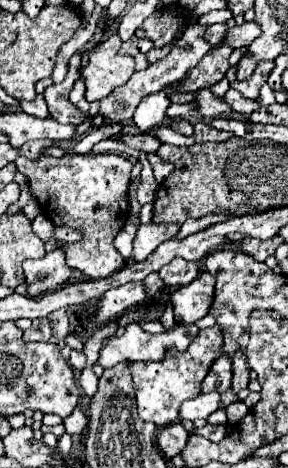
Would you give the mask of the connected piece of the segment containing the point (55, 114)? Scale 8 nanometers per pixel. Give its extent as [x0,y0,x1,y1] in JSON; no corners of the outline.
[43,54,87,125]

